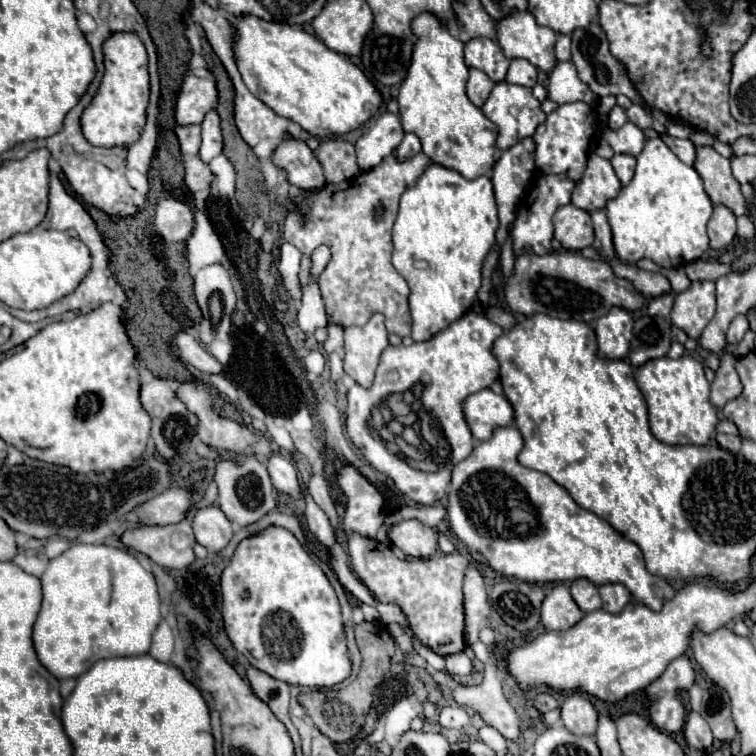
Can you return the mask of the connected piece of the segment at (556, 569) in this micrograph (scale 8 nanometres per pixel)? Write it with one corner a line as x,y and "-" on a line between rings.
516,426
498,428
490,440
478,442
472,454
454,468
448,494
448,524
452,534
462,540
468,550
480,552
490,568
500,572
502,576
518,578
532,584
574,582
578,578
586,578
596,586
624,584
640,604
658,612
664,602
676,594
676,590
664,578
660,578
660,590
664,590
664,596
658,596
654,590
658,576
646,570
642,550
634,542
618,534
606,520
580,508
572,500
572,496
548,474
522,466
518,462
522,446
524,438

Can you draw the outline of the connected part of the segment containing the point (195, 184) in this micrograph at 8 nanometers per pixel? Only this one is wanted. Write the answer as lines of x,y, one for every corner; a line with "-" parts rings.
198,156
186,158
184,170
186,170
184,182
186,182
186,186
188,186
192,192
210,186
210,182
212,182
212,172
210,172
210,168
208,168

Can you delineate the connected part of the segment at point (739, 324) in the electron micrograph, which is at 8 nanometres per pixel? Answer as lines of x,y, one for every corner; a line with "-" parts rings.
736,316
736,318
732,320
728,332
726,332
726,340
728,340
728,344
732,344
732,346
738,344
738,342
744,338
746,330
748,330
748,320
746,320
746,316

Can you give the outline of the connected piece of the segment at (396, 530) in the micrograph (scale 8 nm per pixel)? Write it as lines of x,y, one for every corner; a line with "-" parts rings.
402,520
390,528
390,540
406,556
430,558
438,552
438,534
420,520

